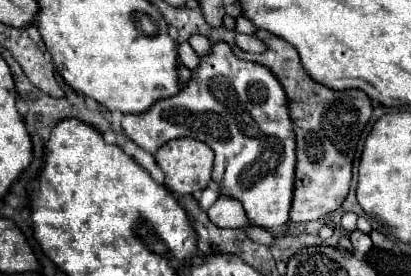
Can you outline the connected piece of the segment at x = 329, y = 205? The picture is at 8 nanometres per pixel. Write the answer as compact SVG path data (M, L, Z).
M257 29L255 37L261 39L267 45L267 49L263 53L248 53L236 46L233 47L233 52L242 60L253 61L253 63L269 67L285 87L285 93L287 93L287 99L289 99L289 113L291 113L293 127L295 127L295 133L297 133L297 171L295 171L295 199L293 199L293 207L291 207L291 221L309 223L309 221L315 221L315 219L321 219L321 217L333 213L345 201L345 197L349 193L351 165L353 165L359 133L365 129L365 125L367 125L367 121L371 119L371 113L373 113L371 101L363 91L357 91L357 89L335 91L335 89L329 89L325 85L315 83L301 67L297 51L289 43L285 43L283 39L275 37L273 33Z

